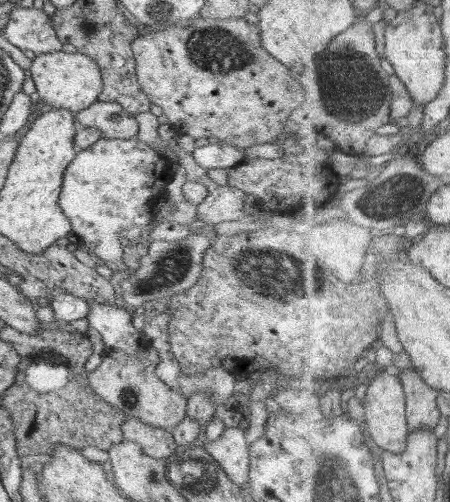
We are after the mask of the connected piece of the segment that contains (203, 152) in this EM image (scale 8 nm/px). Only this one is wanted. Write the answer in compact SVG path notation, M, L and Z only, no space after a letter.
M222 142L196 147L192 154L195 161L207 170L234 167L245 159L243 149Z

